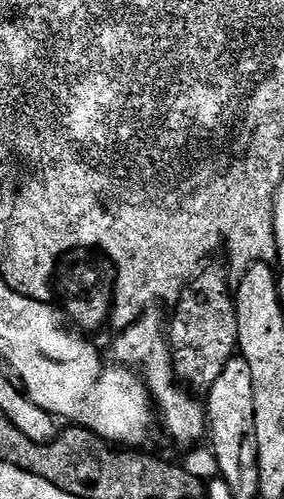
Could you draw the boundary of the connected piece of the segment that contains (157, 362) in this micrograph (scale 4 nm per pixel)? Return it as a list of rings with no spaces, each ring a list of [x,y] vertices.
[[[155,308],[148,310],[128,330],[118,335],[119,339],[115,342],[115,358],[119,362],[116,363],[141,371],[141,377],[147,383],[147,389],[151,391],[151,397],[157,407],[161,426],[167,429],[168,436],[177,445],[191,448],[202,443],[199,442],[202,438],[204,441],[208,437],[207,407],[194,393],[184,389],[176,378],[175,359],[169,345],[169,334],[165,329],[165,318],[163,322],[162,316],[157,311]]]

